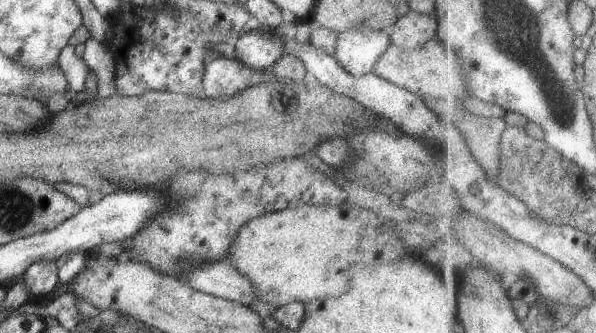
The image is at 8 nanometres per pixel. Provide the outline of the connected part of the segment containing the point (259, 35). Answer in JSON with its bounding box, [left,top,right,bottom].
[234,26,286,70]

